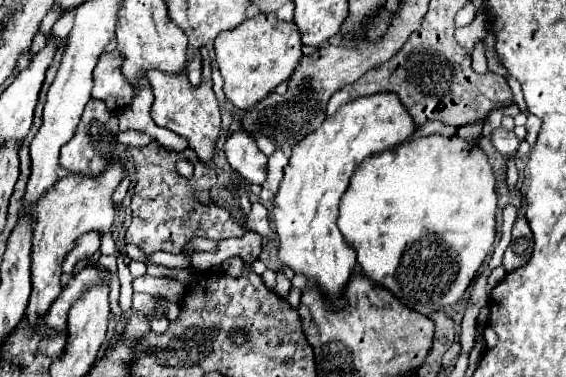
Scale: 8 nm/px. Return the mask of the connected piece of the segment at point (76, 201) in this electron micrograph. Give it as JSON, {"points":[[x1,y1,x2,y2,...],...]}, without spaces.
{"points":[[111,159,111,165,101,175,83,175,69,173,55,183,55,189,35,205,37,225,33,229,33,253,31,253,31,299,27,305,27,319,35,323,37,315,43,315,51,303,61,293,61,263,69,249,75,245,75,239,83,233,97,231,99,227,111,227,115,209,111,195,115,187,125,177,125,167,121,159]]}

